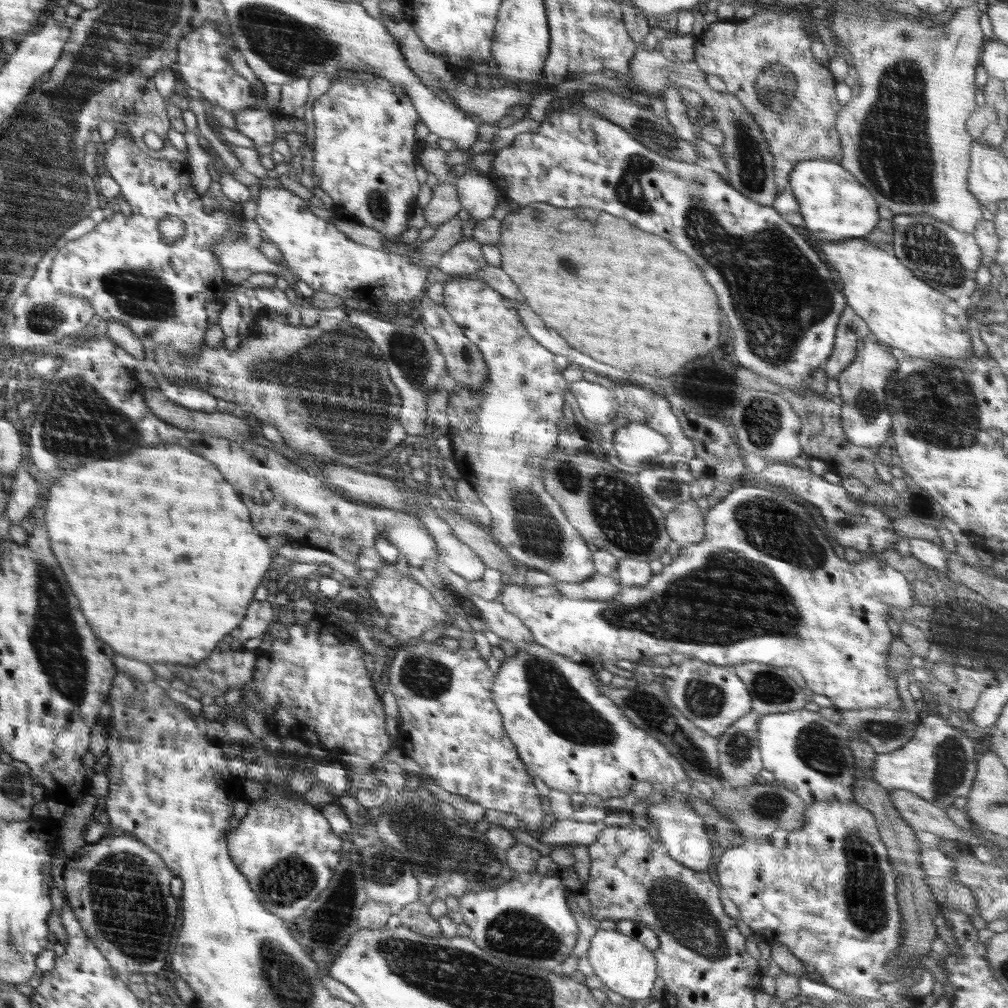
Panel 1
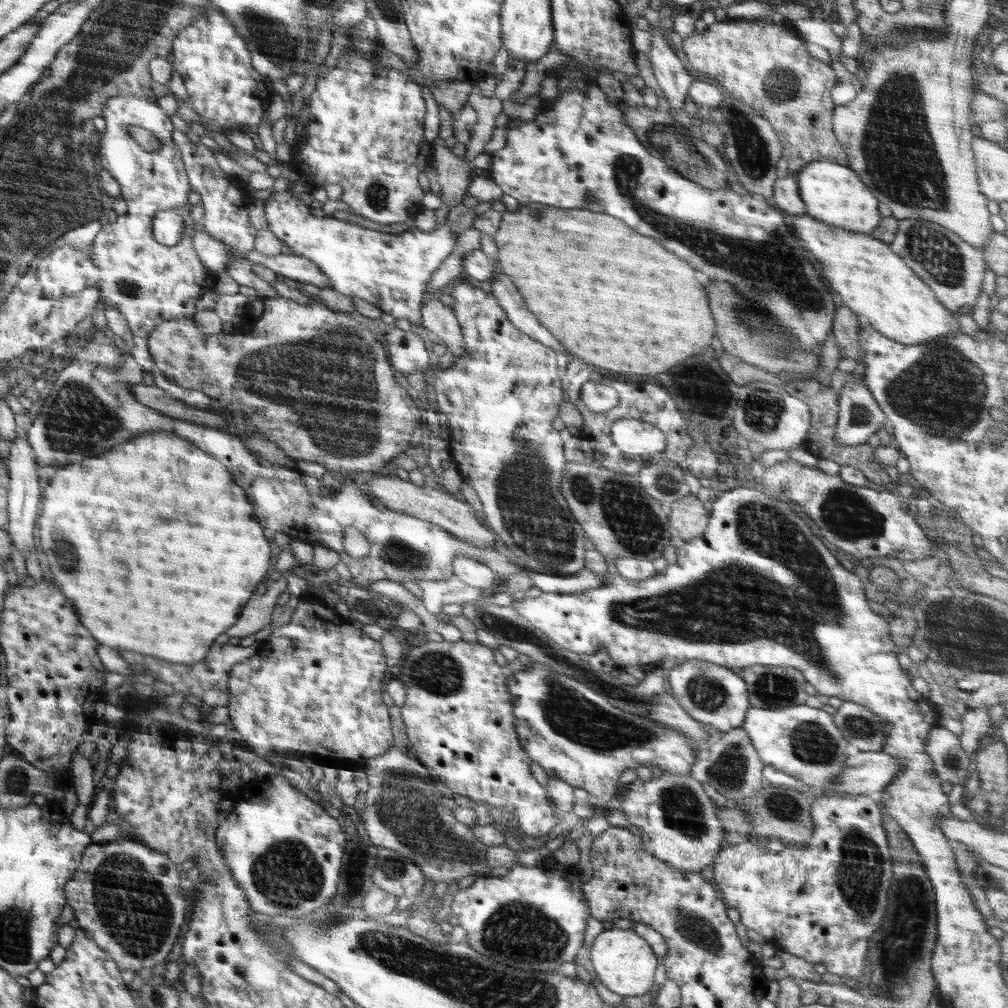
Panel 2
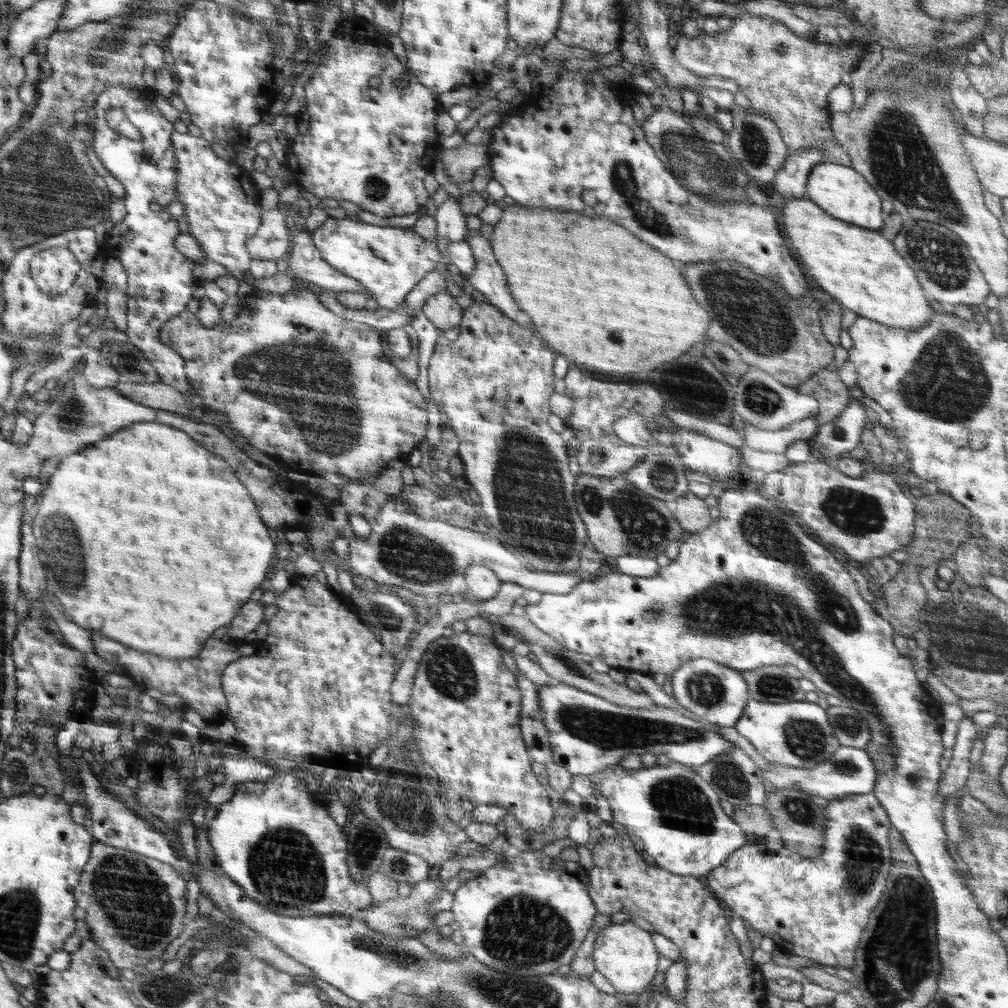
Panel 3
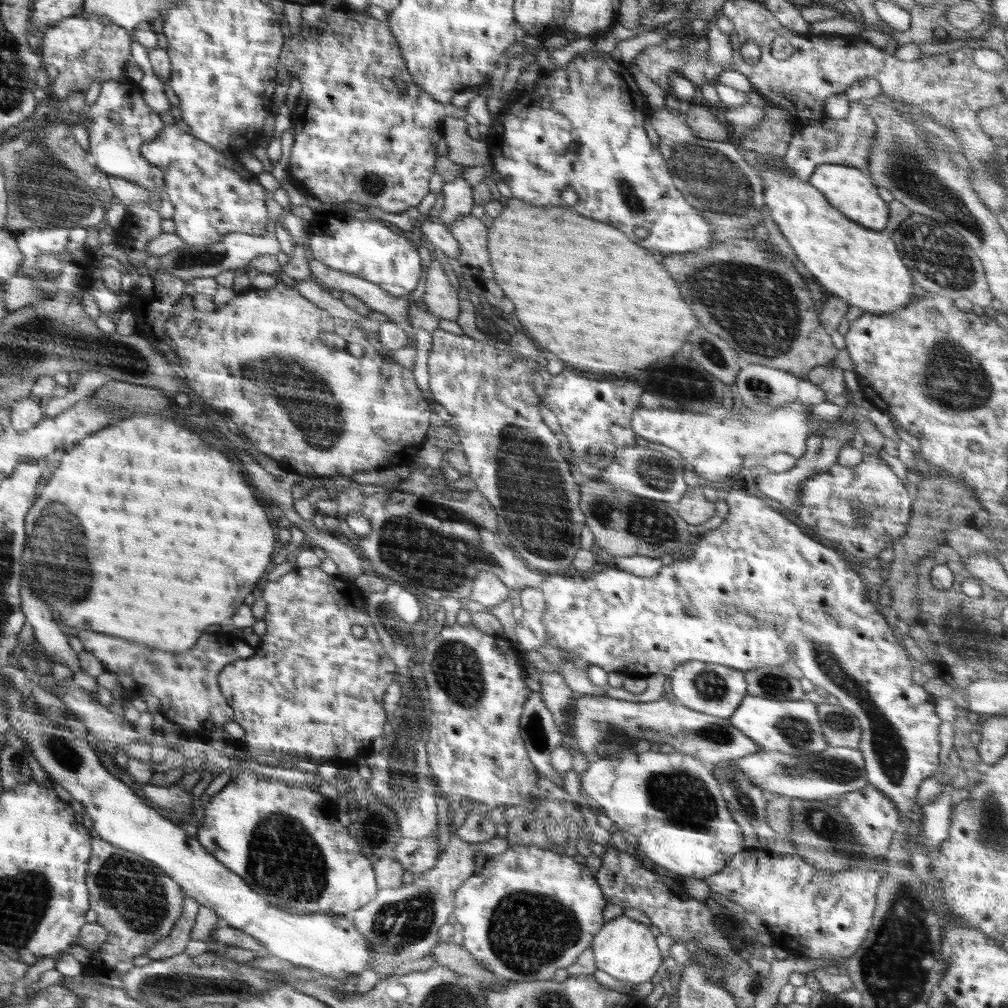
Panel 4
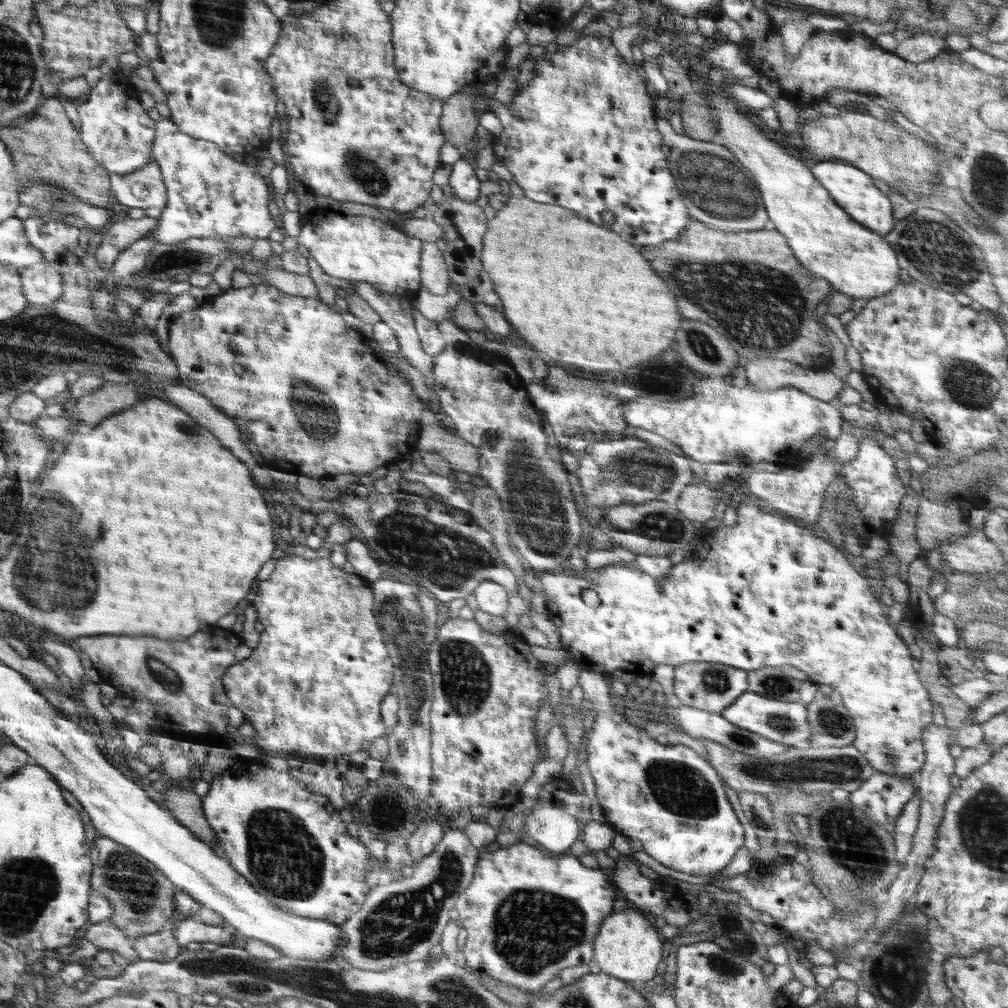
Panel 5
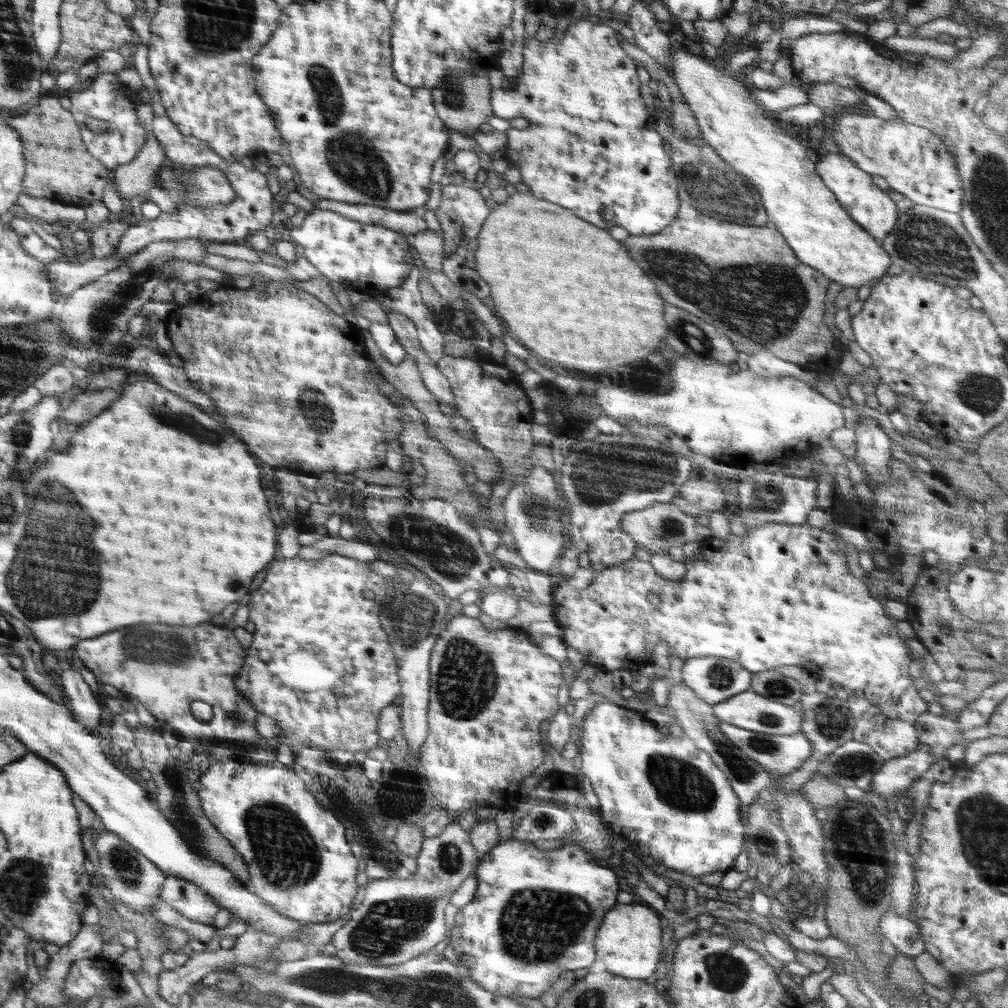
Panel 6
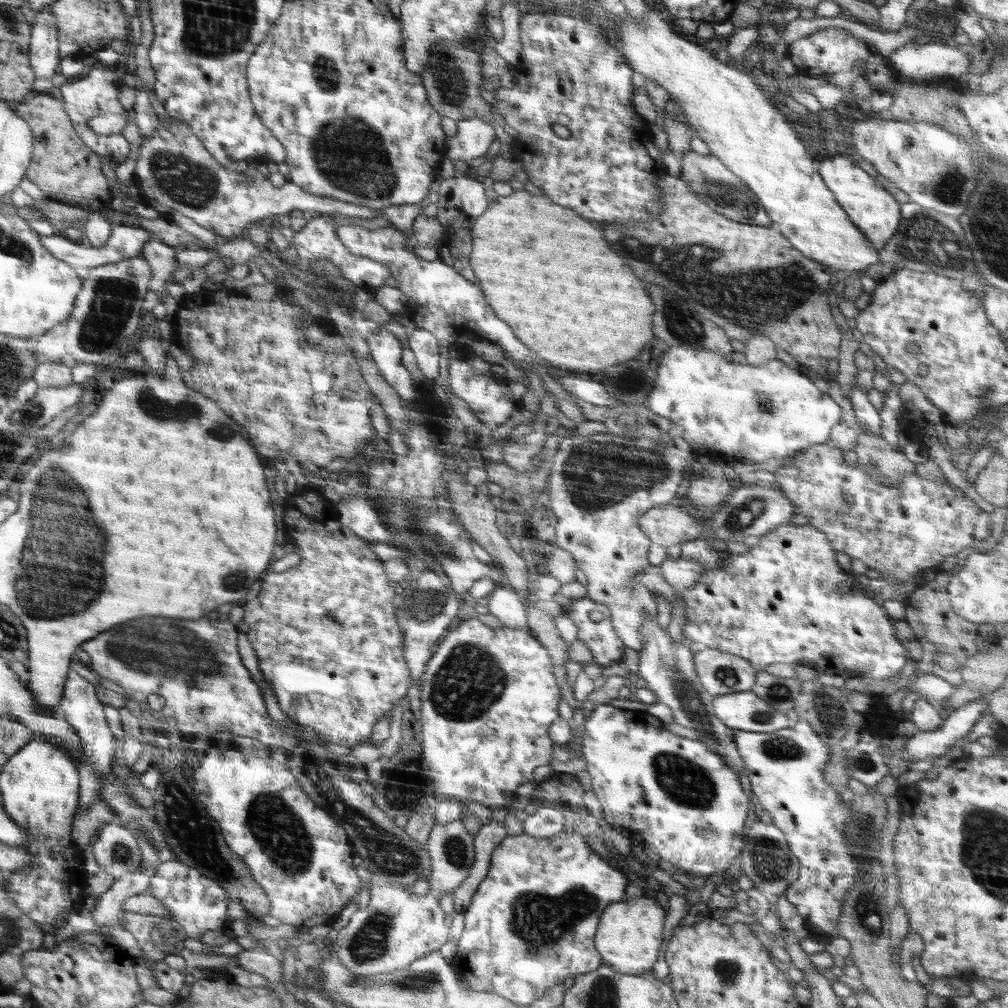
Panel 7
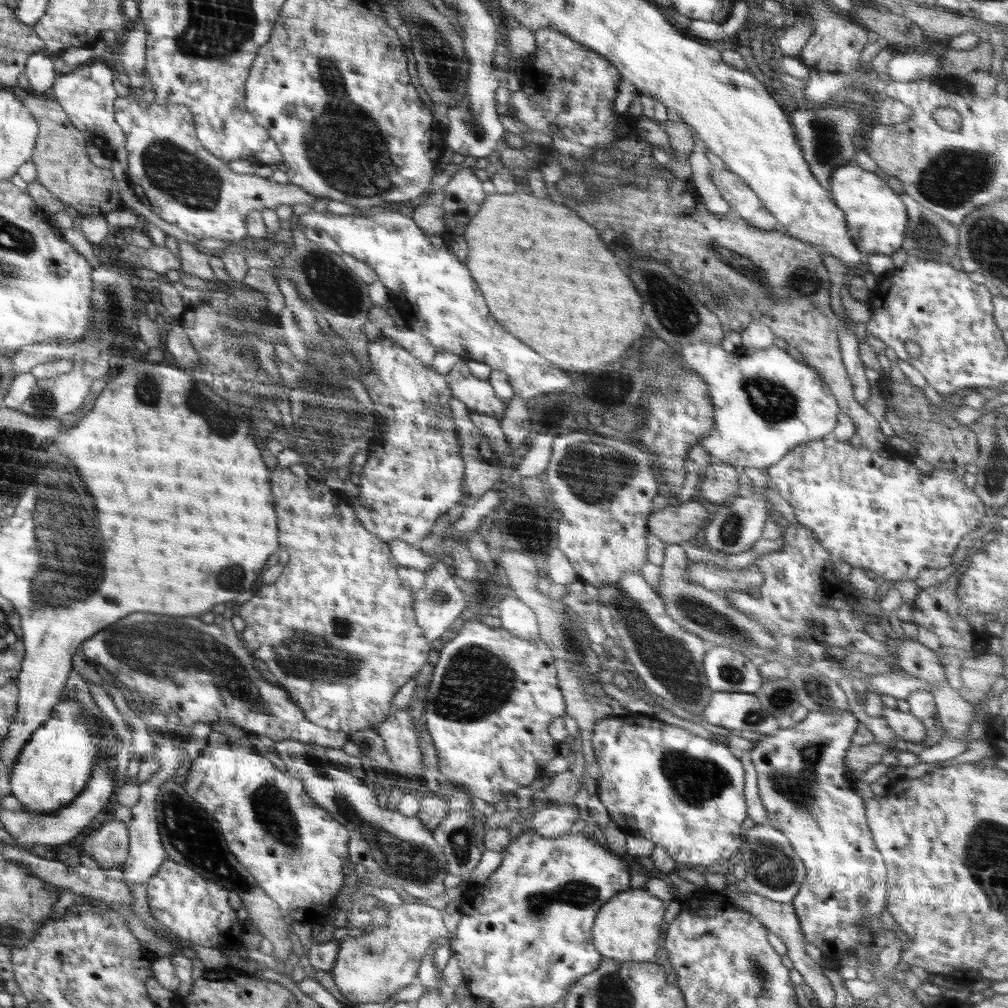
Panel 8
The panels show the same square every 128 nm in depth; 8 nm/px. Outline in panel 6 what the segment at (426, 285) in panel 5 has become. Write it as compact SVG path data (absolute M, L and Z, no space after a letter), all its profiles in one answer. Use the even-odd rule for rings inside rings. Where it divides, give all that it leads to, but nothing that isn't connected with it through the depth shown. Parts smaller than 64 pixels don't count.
M431 230L416 233L410 237L410 244L418 261L423 264L424 268L433 270L433 272L443 270L445 256L443 238L437 233Z

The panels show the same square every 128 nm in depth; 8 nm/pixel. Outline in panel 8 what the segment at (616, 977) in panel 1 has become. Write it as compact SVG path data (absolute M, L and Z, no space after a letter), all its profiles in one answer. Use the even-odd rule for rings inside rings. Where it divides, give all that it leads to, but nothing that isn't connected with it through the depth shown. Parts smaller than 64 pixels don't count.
M630 888L613 896L604 908L597 912L592 938L596 950L604 958L622 962L656 962L656 950L662 928L664 912L667 905L661 898L644 889Z

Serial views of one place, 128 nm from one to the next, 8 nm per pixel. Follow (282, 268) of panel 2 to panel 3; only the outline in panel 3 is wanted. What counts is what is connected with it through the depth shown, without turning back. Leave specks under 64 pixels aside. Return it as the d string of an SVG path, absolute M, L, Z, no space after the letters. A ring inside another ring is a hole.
M308 231L299 232L292 236L292 254L288 258L288 272L294 277L307 280L322 289L334 292L359 292L366 297L365 309L373 311L377 309L376 301L365 288L353 278L346 276L332 268L330 264L321 258L320 252L314 247L314 242L309 237Z

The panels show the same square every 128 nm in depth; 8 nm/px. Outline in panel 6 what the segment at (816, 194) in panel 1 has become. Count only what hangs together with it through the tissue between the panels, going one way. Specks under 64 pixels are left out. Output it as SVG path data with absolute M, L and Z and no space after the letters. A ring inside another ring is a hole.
M830 154L815 164L818 177L835 194L840 206L873 237L882 240L896 226L899 210L886 191L872 182L872 175L860 170L856 163L842 154Z

